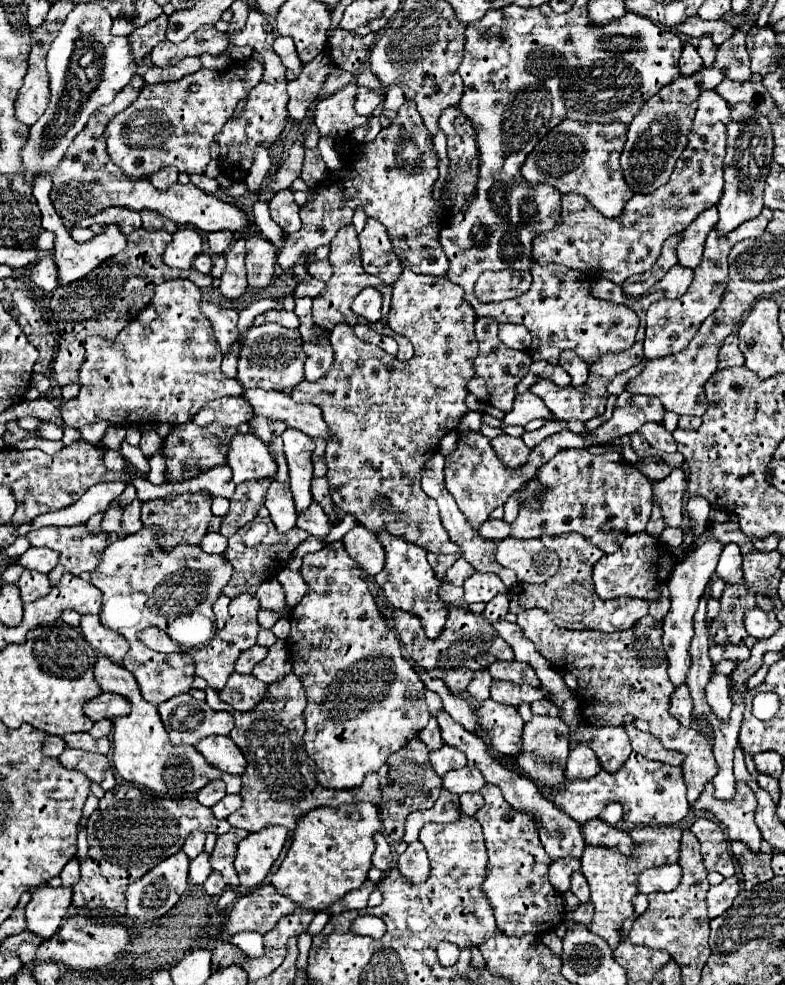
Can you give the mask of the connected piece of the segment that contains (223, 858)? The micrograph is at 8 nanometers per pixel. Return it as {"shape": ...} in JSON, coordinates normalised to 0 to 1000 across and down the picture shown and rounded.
{"shape":[[[293,842],[285,848],[278,848],[275,860],[268,868],[268,878],[273,884],[278,884],[285,890],[285,896],[293,901],[303,898],[303,886],[298,882],[298,870],[303,856],[313,850],[316,846],[311,842]]]}

